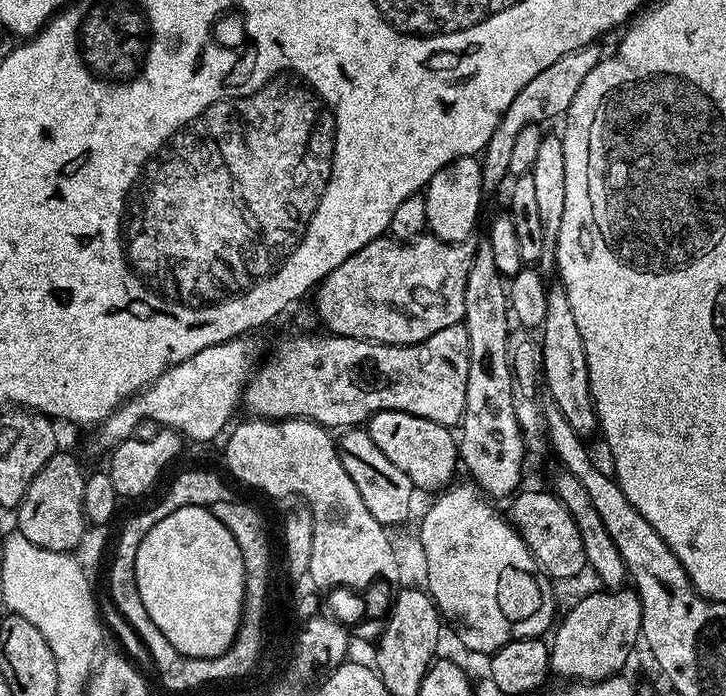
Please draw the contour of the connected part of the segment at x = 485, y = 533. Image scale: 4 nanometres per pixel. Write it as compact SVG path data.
M461 482L453 483L451 486L443 489L435 497L436 500L424 512L424 517L420 520L420 548L424 551L424 568L428 571L428 584L426 583L426 591L431 596L436 607L439 608L441 617L445 621L448 620L456 627L456 636L469 648L472 652L485 652L491 654L496 652L502 646L506 646L515 640L526 640L529 638L540 638L545 634L544 631L551 629L554 624L552 615L556 612L556 596L552 593L554 587L553 581L540 567L540 563L534 558L534 554L526 546L526 542L521 538L520 533L510 523L509 517L504 516L495 508L493 501L485 496L475 483L467 482L468 484L460 484Z

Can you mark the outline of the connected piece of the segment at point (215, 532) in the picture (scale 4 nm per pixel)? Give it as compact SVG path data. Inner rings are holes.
M186 506L155 524L150 534L142 538L142 546L138 546L134 570L138 578L138 594L142 594L142 606L146 606L146 614L154 618L154 626L166 634L166 642L170 642L174 650L194 658L214 658L235 642L236 629L244 614L242 550L238 550L234 534L214 518L212 509Z

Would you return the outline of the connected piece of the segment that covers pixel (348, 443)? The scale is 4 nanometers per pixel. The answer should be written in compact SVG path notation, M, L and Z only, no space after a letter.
M353 426L341 431L336 445L342 466L346 466L346 474L354 478L354 486L358 486L358 494L362 494L362 502L366 502L366 510L378 518L385 526L400 524L412 512L412 495L414 489L410 478L378 446L374 446L374 438L363 427Z

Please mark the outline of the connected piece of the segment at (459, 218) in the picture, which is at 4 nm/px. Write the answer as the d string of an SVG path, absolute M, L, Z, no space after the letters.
M457 156L454 162L442 166L428 187L423 189L427 231L442 242L462 242L469 239L480 220L480 203L486 199L484 169L476 156Z

